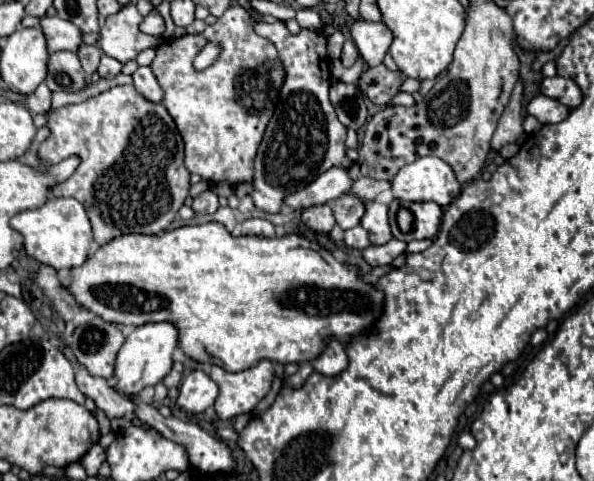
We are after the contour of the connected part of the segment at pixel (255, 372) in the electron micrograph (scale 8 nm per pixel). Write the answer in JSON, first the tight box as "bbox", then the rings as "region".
{"bbox":[209,359,273,419],"region":[[[267,359],[239,373],[229,373],[213,365],[209,377],[219,385],[219,397],[213,405],[217,417],[233,419],[239,415],[251,415],[255,405],[267,395],[273,381],[273,367]]]}

